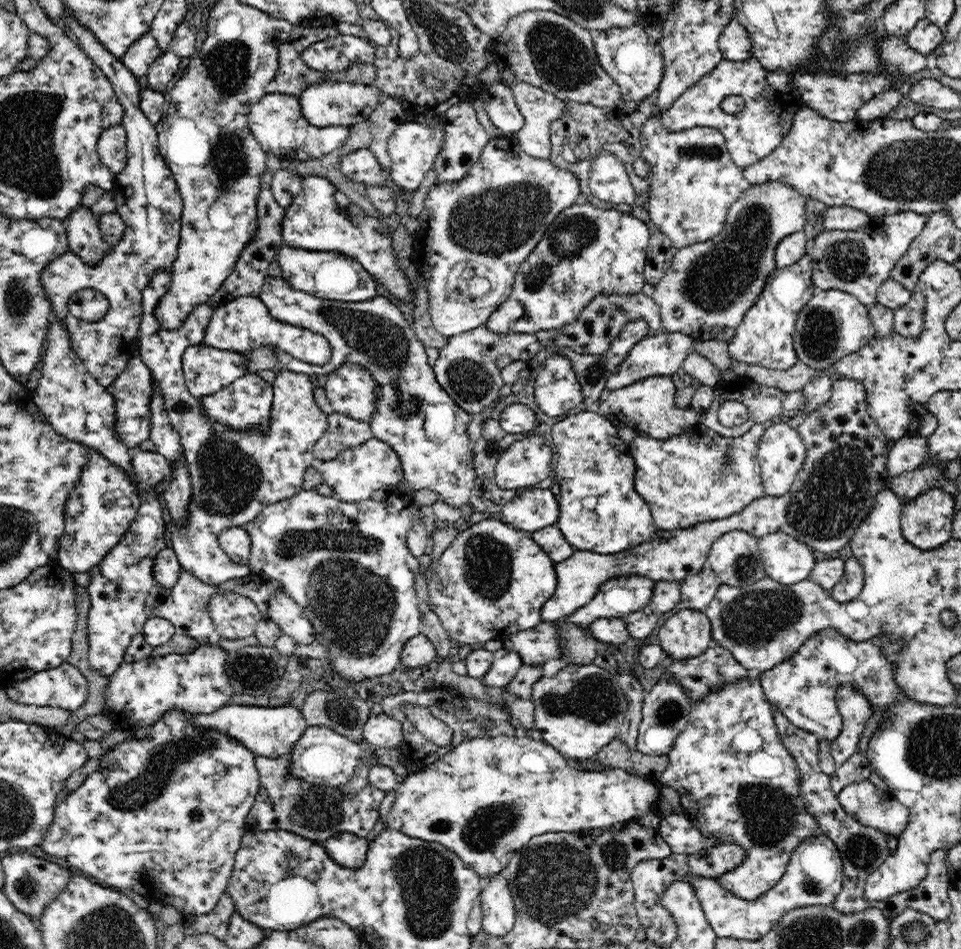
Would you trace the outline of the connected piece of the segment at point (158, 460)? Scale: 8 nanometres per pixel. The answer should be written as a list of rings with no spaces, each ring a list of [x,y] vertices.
[[[135,450],[132,454],[132,467],[137,479],[151,488],[158,486],[170,470],[168,459],[158,451]]]

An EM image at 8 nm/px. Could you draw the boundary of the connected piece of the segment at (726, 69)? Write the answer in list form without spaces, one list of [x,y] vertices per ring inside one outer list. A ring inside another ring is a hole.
[[[750,56],[746,60],[722,59],[694,86],[682,93],[660,114],[668,131],[680,132],[696,126],[712,126],[721,131],[736,166],[746,169],[766,158],[784,140],[791,129],[794,114],[806,107],[804,96],[792,83],[793,72],[770,72]],[[730,95],[743,97],[744,108],[736,114],[726,114],[721,102]]]

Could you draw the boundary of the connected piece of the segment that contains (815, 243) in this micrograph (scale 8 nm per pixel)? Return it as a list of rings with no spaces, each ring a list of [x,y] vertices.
[[[912,212],[889,214],[883,217],[873,217],[868,225],[856,231],[834,230],[818,234],[814,240],[808,242],[806,250],[812,261],[812,282],[817,291],[841,290],[852,294],[862,305],[870,305],[877,301],[877,290],[891,278],[892,269],[906,254],[910,244],[921,234],[925,228],[928,215]]]

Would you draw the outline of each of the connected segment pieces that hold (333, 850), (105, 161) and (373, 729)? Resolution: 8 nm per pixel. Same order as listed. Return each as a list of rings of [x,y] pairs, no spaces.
[[[338,833],[321,843],[334,862],[356,870],[366,862],[369,840],[357,834]]]
[[[122,124],[110,126],[98,138],[97,151],[104,167],[118,175],[127,162],[127,134]]]
[[[388,714],[372,716],[363,727],[363,738],[379,752],[398,747],[403,741],[402,724]]]

